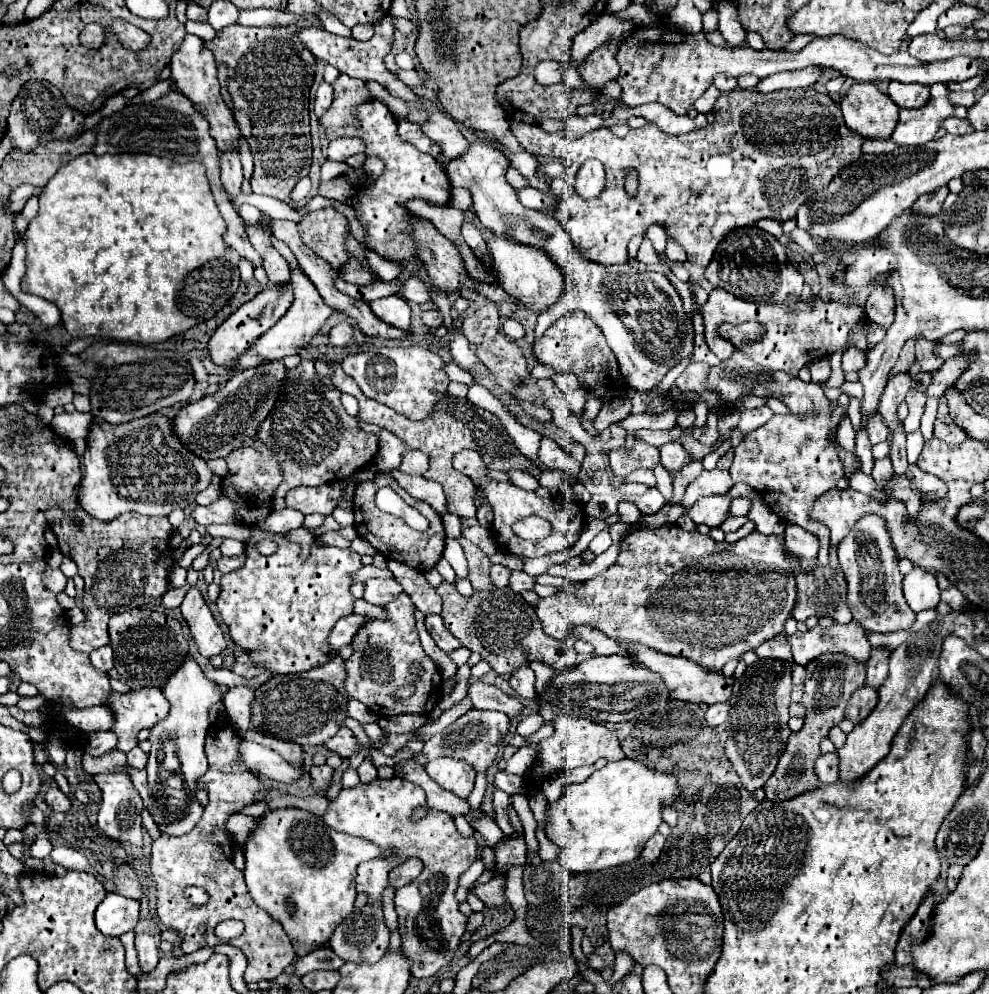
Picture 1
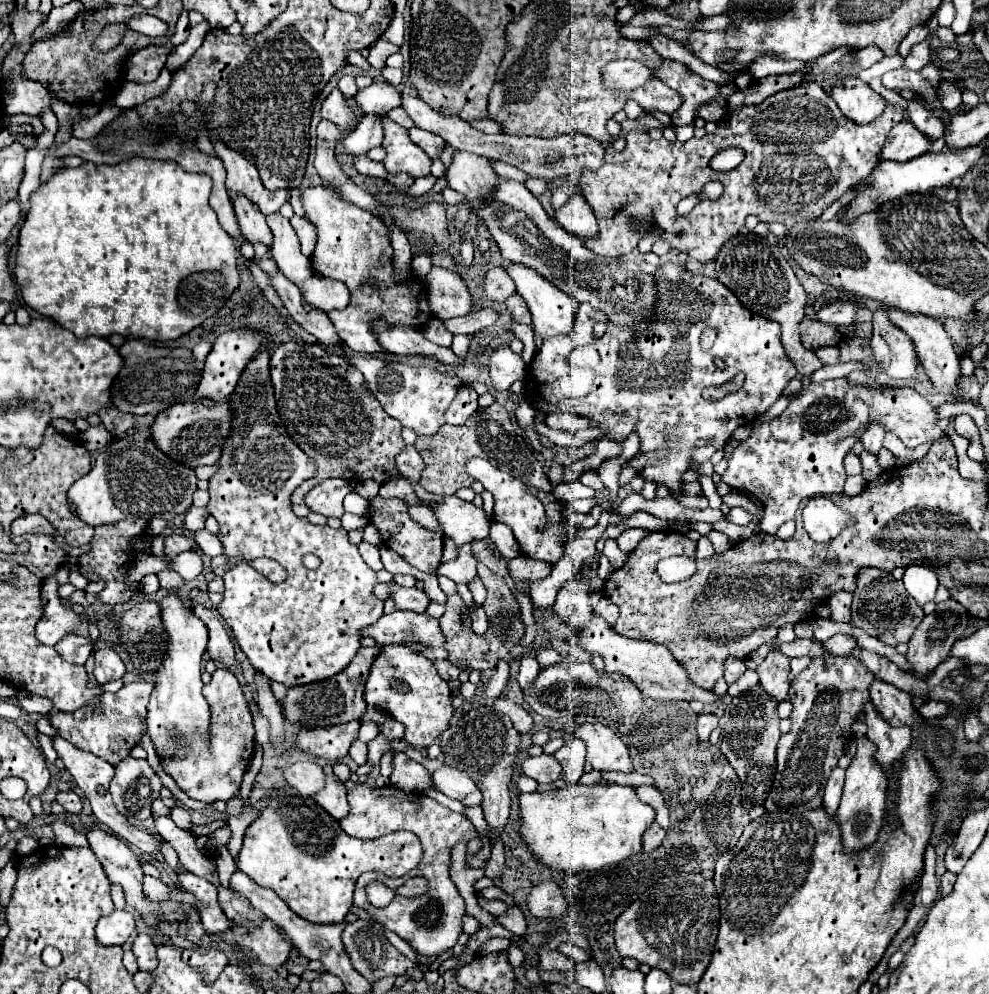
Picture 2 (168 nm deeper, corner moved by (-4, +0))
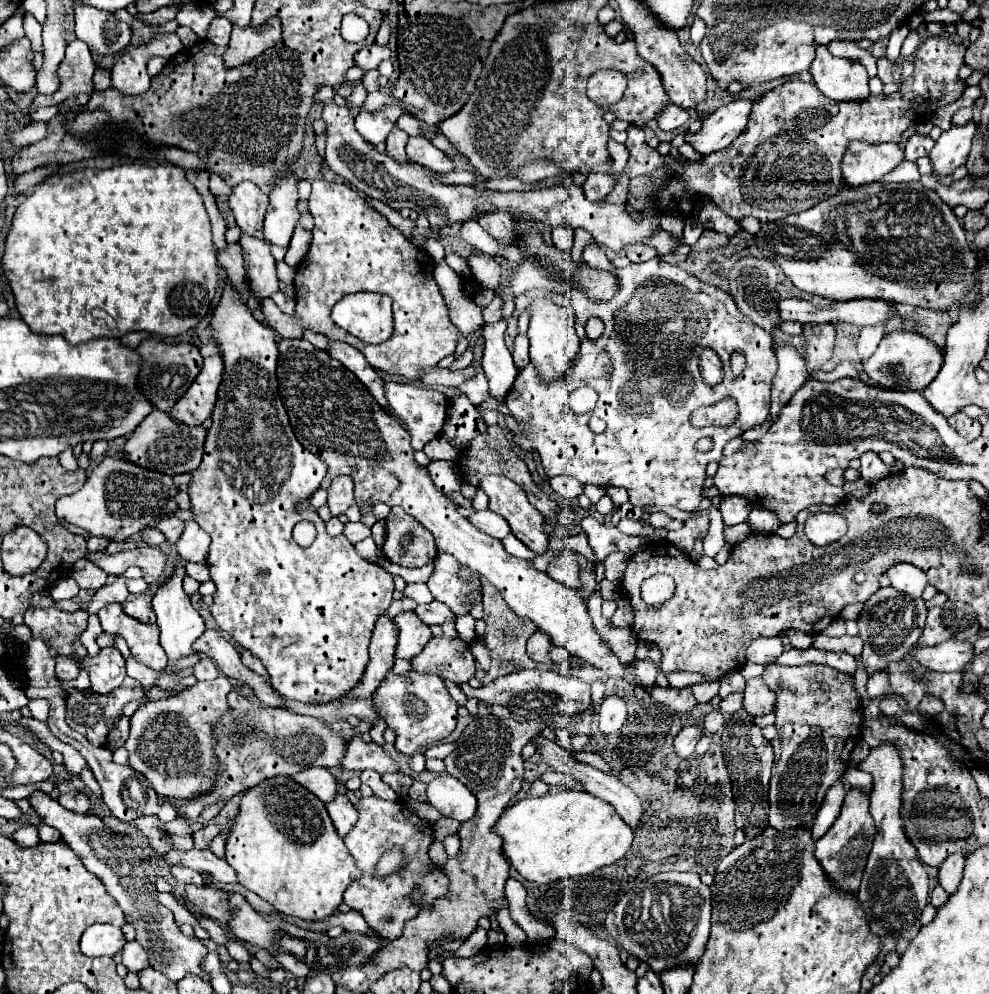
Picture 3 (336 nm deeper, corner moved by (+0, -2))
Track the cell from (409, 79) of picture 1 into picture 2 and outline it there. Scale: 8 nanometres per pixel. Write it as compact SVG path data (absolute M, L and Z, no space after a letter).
M387 66L383 68L381 74L385 81L392 84L393 86L399 85L403 79L403 72L400 69L395 69Z

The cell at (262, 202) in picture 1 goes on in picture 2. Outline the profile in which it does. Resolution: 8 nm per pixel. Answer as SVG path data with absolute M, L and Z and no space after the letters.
M294 216L290 220L292 228L296 230L298 238L300 238L300 244L302 244L302 254L304 256L312 256L314 252L314 244L316 244L316 228L306 220L306 218L300 218L300 216Z

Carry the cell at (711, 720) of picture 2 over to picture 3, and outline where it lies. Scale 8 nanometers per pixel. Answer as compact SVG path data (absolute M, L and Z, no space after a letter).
M684 726L676 738L674 738L674 752L678 758L688 758L694 752L696 742L702 736L702 728L700 726Z

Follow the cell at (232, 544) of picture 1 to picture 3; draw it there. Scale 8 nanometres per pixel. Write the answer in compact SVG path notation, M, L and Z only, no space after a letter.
M186 520L184 522L184 532L182 532L180 540L176 542L176 546L178 546L178 554L184 560L204 564L206 558L208 558L210 536L194 520Z

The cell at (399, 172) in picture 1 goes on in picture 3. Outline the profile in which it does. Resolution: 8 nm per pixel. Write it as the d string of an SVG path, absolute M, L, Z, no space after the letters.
M394 126L392 132L388 134L388 140L386 140L386 144L388 144L386 152L388 152L392 158L400 160L400 162L408 162L408 156L406 156L406 152L404 152L406 142L408 142L408 134L406 134L404 130L400 130L398 126Z

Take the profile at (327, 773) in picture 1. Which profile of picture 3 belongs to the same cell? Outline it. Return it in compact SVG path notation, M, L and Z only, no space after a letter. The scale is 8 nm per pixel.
M340 794L332 804L326 804L326 808L328 808L328 814L334 822L334 828L336 828L338 836L344 838L358 822L356 808L352 806L352 802L344 794Z

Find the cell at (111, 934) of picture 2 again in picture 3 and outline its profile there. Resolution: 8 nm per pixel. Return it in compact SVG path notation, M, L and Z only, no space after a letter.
M92 924L80 940L82 954L86 956L114 956L126 944L120 928L112 924Z

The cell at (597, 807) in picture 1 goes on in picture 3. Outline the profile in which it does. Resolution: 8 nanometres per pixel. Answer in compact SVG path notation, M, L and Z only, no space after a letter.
M576 790L550 792L540 798L528 796L508 806L496 822L494 832L502 838L504 858L522 878L538 884L586 876L586 868L592 868L592 860L600 860L600 868L612 864L616 860L608 858L626 854L634 840L632 828L610 804Z

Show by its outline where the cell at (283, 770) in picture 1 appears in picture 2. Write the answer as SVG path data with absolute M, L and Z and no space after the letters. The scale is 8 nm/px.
M310 760L294 762L286 766L282 772L288 786L302 796L310 796L316 790L320 790L320 786L324 786L324 772L316 762L310 762Z

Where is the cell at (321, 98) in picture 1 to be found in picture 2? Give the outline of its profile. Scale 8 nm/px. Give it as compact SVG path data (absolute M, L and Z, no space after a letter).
M334 88L328 94L328 98L324 100L324 104L322 104L322 118L336 122L342 130L344 128L352 128L354 130L354 126L356 126L356 122L352 118L352 110L348 110L348 106L344 102L344 96L342 96L342 92L338 88Z

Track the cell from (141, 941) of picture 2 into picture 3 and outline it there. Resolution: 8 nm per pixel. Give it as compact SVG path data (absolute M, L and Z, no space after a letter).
M136 940L124 944L124 948L122 948L122 964L130 972L140 972L140 970L148 968L148 956L146 956L144 948Z

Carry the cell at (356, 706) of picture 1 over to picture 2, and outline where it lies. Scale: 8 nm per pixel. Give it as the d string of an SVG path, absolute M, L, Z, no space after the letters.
M362 720L362 722L360 722L360 734L358 734L358 738L360 738L362 742L370 742L370 740L376 738L378 734L380 734L380 728L378 728L376 722L372 722L372 720Z

